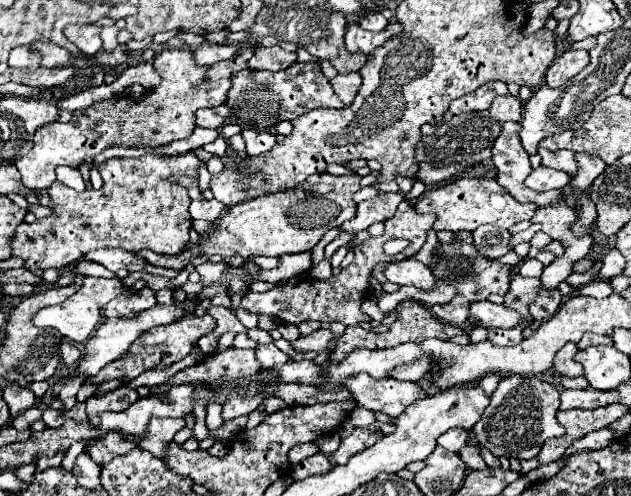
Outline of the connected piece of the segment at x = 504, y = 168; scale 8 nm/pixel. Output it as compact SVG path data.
M506 121L502 125L502 133L496 139L494 147L492 147L492 161L498 169L498 183L502 187L508 189L508 193L516 199L516 201L532 201L540 207L546 207L550 201L560 199L562 193L560 191L532 191L524 185L526 175L532 171L530 161L528 161L528 153L522 149L520 145L520 123L514 121Z

